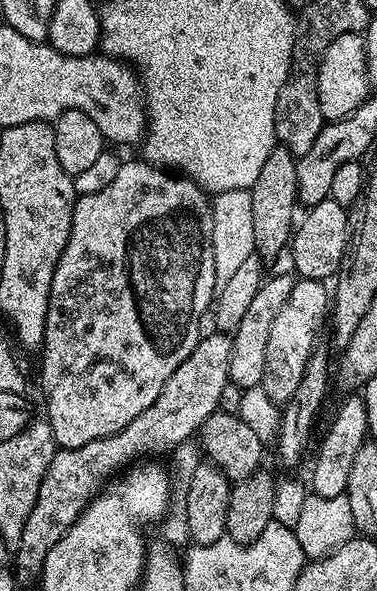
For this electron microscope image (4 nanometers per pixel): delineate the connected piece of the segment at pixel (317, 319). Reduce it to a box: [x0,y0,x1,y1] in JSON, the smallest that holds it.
[261,280,328,405]

